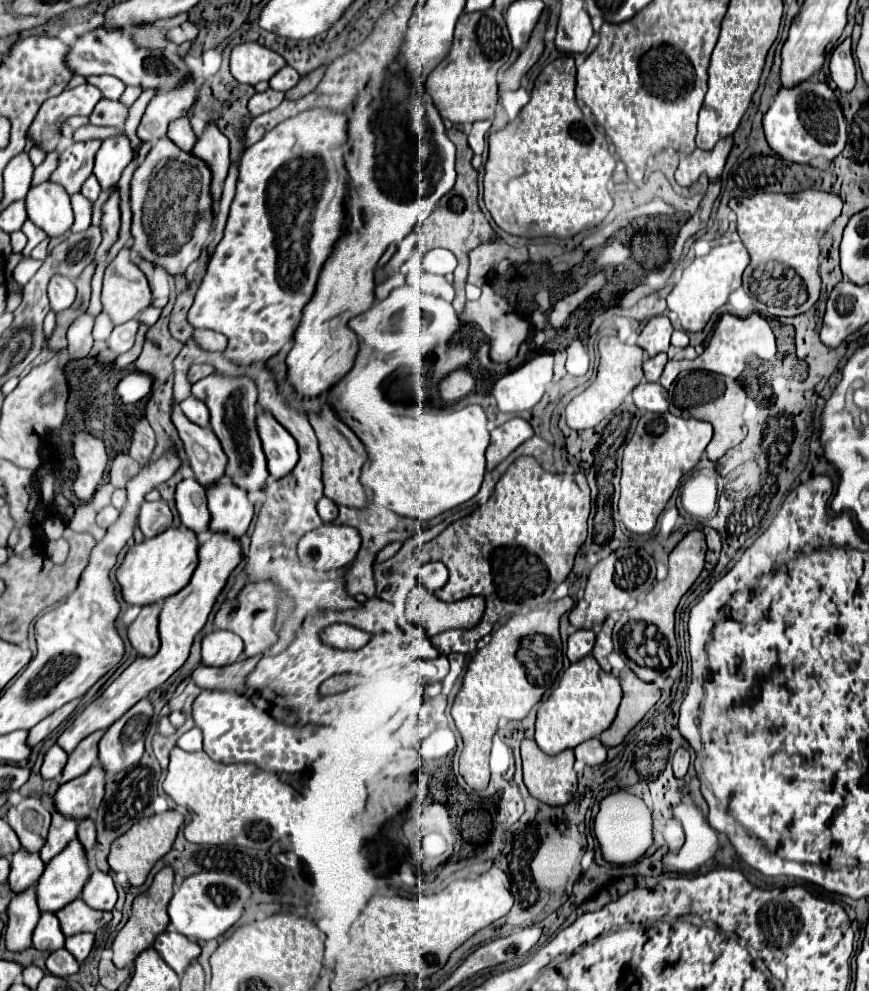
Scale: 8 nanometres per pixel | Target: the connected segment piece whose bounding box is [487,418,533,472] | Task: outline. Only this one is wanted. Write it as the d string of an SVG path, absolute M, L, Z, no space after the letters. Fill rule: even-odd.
M513 418L491 432L487 448L487 470L491 472L501 460L505 460L521 442L533 436L533 428L523 418Z

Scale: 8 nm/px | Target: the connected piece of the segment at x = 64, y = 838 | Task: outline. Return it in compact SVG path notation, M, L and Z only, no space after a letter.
M51 808L51 814L53 814L53 822L49 828L49 838L39 852L43 862L49 862L51 858L55 858L59 852L65 850L65 846L71 840L77 838L77 822L75 820L61 816L59 812L55 812L55 808Z

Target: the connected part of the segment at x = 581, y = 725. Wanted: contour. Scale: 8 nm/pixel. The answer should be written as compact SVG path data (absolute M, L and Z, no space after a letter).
M585 656L583 660L571 664L565 670L559 686L537 710L535 742L547 754L559 754L567 748L575 748L577 744L589 738L597 738L603 730L607 730L617 716L619 704L621 704L619 680L613 674L603 672L593 656Z

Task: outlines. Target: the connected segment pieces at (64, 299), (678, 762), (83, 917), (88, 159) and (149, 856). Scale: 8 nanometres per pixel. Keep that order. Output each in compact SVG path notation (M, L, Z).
M55 276L55 278L51 278L51 282L47 286L47 294L49 294L53 312L65 310L75 300L75 284L65 276Z
M677 748L673 756L673 772L677 778L683 778L689 768L689 750L687 748Z
M81 898L73 900L55 914L61 922L61 932L73 936L79 932L97 932L111 920L111 912L99 912L89 908Z
M99 140L73 142L59 154L59 166L51 174L49 182L61 184L69 194L77 194L83 182L93 174L95 154L99 150Z
M169 810L169 812L139 820L135 826L131 826L131 830L127 830L123 836L119 836L111 844L111 852L109 852L111 870L113 872L125 872L133 886L141 886L147 880L155 862L171 850L181 824L183 824L183 814L179 810Z

